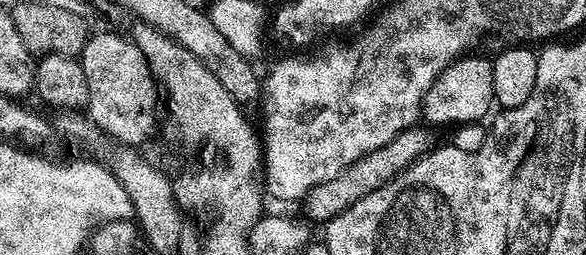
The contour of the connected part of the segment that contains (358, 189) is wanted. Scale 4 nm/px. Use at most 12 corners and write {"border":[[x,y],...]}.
{"border":[[416,127],[347,167],[308,197],[335,219],[392,182],[432,147]]}

